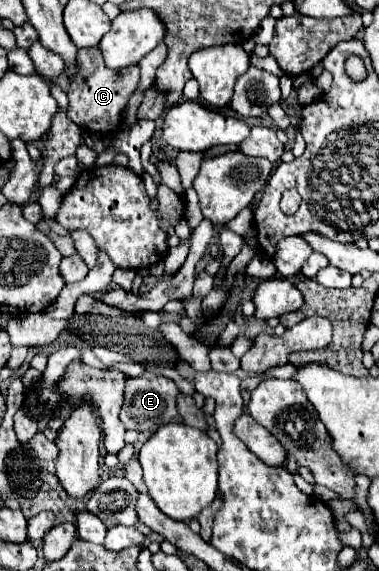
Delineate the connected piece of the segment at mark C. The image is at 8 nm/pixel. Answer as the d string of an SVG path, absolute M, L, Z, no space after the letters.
M99 47L79 49L77 63L79 63L79 75L69 83L69 93L67 93L69 95L67 117L73 123L77 123L83 131L109 135L123 121L123 111L127 107L127 101L139 83L139 67L135 65L121 71L113 71L105 67Z

